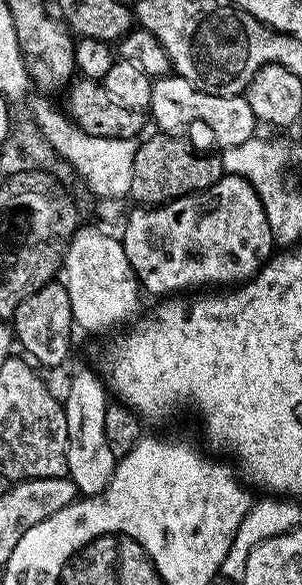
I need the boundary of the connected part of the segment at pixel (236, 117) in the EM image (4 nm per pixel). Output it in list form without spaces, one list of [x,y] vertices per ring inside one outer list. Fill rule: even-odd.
[[[169,73],[153,78],[150,93],[150,119],[157,123],[161,132],[176,133],[179,127],[188,127],[191,123],[205,123],[212,139],[220,149],[242,145],[242,141],[253,138],[257,134],[258,121],[254,117],[254,109],[250,109],[244,95],[218,97],[206,93],[186,81],[181,75]]]

